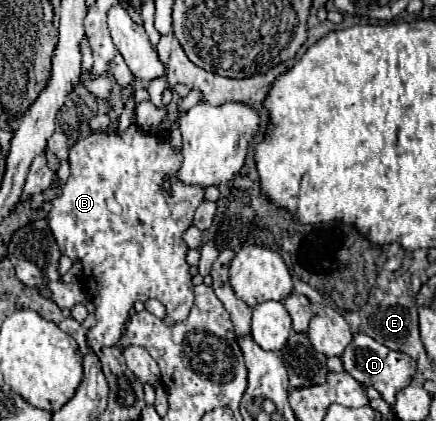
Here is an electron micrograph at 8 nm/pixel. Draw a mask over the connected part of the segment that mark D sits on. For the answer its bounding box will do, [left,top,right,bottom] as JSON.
[342,333,416,405]

